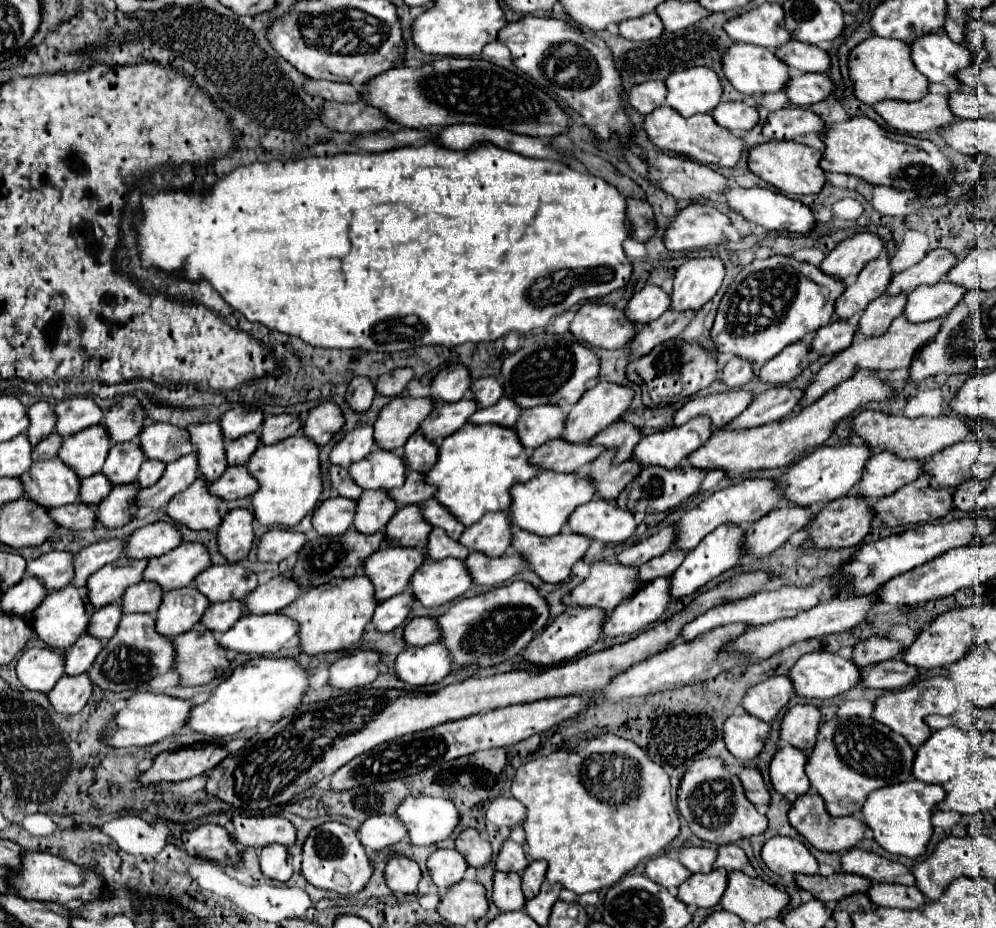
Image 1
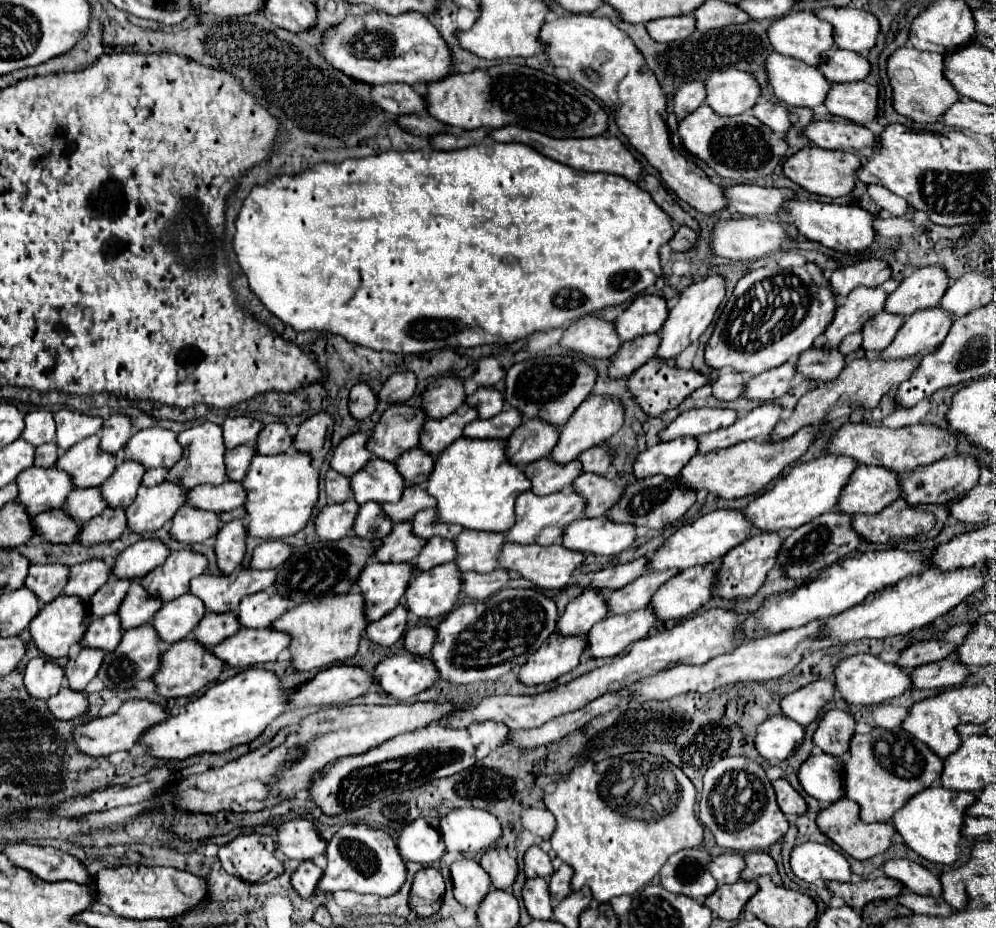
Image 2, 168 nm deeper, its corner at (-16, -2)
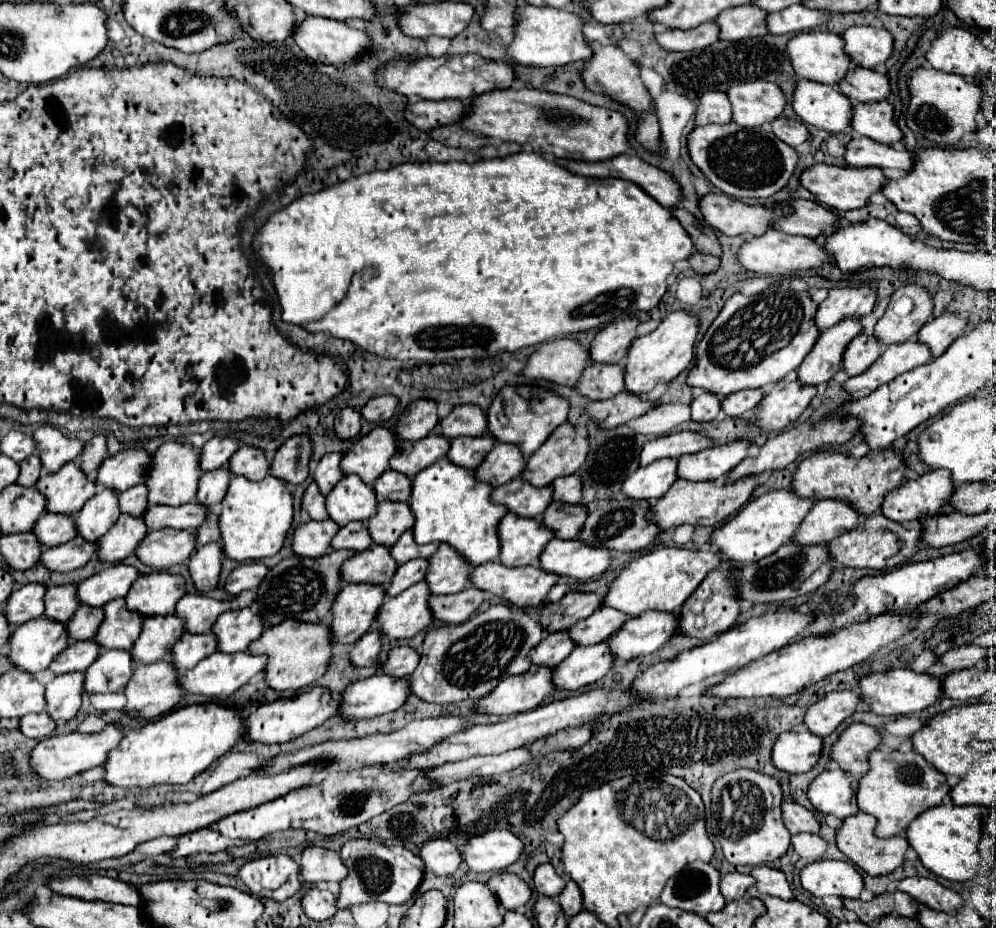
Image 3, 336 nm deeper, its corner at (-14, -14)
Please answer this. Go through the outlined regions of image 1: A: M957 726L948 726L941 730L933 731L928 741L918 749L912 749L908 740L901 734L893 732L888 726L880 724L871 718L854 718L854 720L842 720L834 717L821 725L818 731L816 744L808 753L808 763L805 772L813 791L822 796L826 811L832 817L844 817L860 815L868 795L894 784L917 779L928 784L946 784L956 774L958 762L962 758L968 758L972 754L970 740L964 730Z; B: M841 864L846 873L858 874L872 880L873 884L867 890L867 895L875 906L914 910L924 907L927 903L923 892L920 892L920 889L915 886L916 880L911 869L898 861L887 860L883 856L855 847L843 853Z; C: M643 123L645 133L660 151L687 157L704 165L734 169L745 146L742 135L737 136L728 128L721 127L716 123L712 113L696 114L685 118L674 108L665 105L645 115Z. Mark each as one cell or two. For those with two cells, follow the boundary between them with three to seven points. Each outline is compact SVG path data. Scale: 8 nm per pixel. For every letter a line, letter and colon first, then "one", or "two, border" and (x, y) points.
A: two, border (915, 749), (911, 767), (912, 775), (915, 778)
B: two, border (873, 883), (902, 883), (914, 886)
C: one

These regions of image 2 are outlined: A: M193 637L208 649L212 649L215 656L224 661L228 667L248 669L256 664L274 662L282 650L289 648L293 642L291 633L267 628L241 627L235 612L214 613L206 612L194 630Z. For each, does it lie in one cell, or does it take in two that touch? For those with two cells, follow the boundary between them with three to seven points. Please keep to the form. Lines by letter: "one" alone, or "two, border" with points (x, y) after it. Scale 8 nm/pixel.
A: two, border (241, 628), (226, 637), (211, 648)

